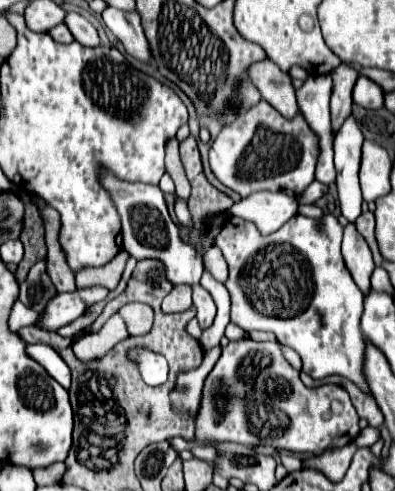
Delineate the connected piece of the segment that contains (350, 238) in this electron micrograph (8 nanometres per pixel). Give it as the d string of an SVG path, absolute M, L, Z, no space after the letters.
M353 223L345 227L343 259L345 259L345 265L347 265L349 273L353 275L355 283L357 283L357 287L367 295L369 287L371 287L369 279L371 279L371 273L373 273L375 265L373 265L373 257L371 257L371 251L369 251L369 245L357 233Z

